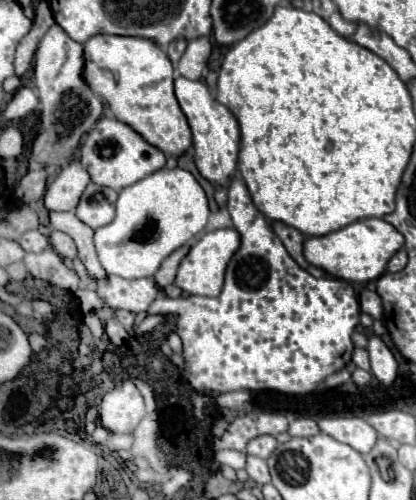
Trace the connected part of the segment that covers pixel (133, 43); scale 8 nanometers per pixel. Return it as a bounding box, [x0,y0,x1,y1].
[84,34,190,156]

